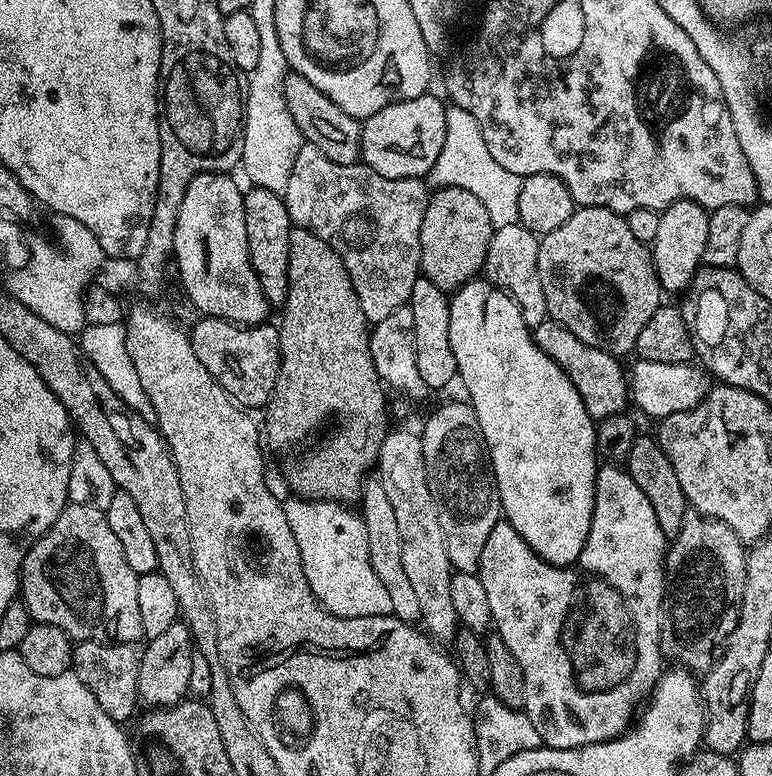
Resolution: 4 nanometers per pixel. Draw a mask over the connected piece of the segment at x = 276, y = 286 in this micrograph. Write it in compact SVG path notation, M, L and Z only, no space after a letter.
M252 188L244 192L244 213L246 214L246 242L250 262L258 274L262 294L266 294L273 309L283 309L287 302L287 270L290 258L290 236L294 227L290 214L284 205L283 195L268 188Z

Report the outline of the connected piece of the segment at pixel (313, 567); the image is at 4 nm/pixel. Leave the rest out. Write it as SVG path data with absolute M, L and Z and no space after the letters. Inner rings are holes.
M291 499L283 501L286 522L294 530L304 577L310 582L310 590L314 590L314 598L335 616L391 616L394 606L386 585L374 574L374 566L370 566L370 546L366 546L366 526L361 513L351 512L353 509L339 500Z

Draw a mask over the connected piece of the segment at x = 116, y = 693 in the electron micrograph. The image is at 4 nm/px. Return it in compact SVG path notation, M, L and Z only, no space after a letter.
M103 639L79 641L72 649L72 667L81 682L98 698L98 706L110 714L117 722L125 722L132 715L137 715L138 701L138 666L140 652L133 645L105 642Z

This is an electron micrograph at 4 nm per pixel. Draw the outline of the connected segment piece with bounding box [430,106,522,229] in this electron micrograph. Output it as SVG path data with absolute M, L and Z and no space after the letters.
M446 107L446 142L442 144L442 154L438 154L438 162L434 162L430 176L437 180L435 183L439 187L470 190L470 194L486 206L493 229L510 226L520 219L518 196L522 177L510 174L506 166L498 166L498 162L494 162L494 154L490 154L486 138L482 138L480 123L474 114L466 114L466 110Z

